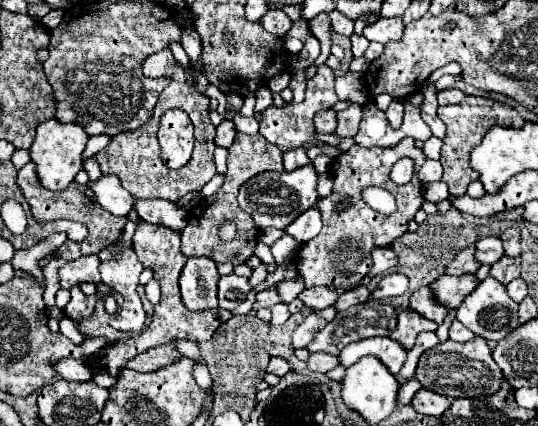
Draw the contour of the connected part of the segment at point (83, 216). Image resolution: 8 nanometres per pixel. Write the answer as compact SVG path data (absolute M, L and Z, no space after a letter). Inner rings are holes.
M28 162L24 168L18 170L18 180L16 180L16 182L18 182L18 186L20 186L24 198L28 200L28 204L30 204L30 208L32 208L32 214L34 214L34 218L36 218L38 222L50 222L50 220L60 220L60 218L64 218L64 220L78 220L78 222L82 222L82 224L88 228L88 232L90 232L88 238L86 238L84 242L72 246L72 248L74 248L74 252L70 252L70 254L74 254L72 258L78 258L78 256L76 256L76 250L80 250L80 256L84 256L84 254L98 254L100 250L108 248L108 246L124 232L126 222L138 222L138 220L140 220L136 208L130 210L130 214L128 214L126 218L124 218L124 216L118 218L118 216L108 214L108 210L104 210L98 202L92 202L92 194L90 194L90 190L88 190L88 186L72 184L72 186L68 186L64 192L50 192L50 190L46 190L46 188L40 184L40 180L38 180L36 164L34 164L34 162Z

